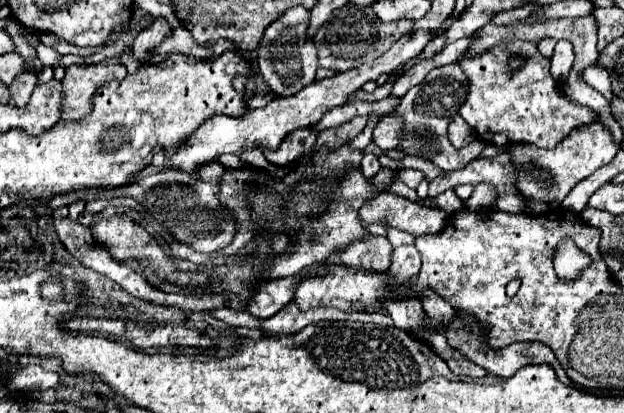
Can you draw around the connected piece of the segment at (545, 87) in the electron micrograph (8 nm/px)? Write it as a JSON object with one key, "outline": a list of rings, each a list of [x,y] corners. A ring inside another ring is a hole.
{"outline":[[[498,42],[476,58],[458,62],[468,78],[468,94],[460,116],[472,126],[476,136],[486,144],[534,144],[538,148],[556,148],[574,128],[598,122],[598,114],[564,96],[560,84],[550,74],[546,60],[534,42]],[[512,56],[524,60],[518,70],[510,70]]]}

